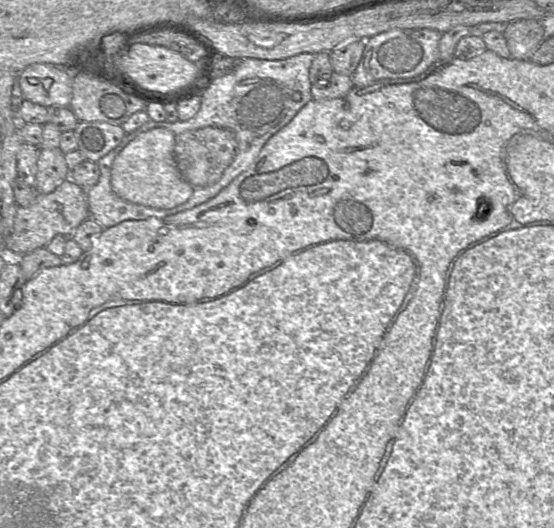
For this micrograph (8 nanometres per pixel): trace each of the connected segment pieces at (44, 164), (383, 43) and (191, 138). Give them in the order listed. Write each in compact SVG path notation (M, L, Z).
M40 149L37 162L35 191L37 194L49 194L61 183L70 178L70 170L65 154L59 149Z
M393 29L366 39L362 59L351 75L354 87L363 88L388 78L410 78L440 60L441 32L433 29Z
M205 127L176 135L174 156L179 171L193 188L203 188L218 182L237 154L234 132L218 127Z

